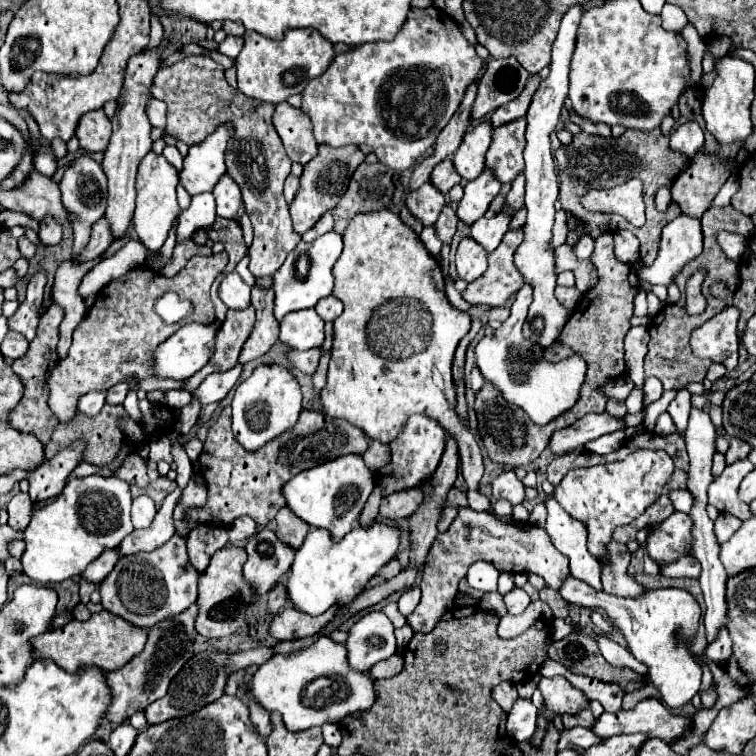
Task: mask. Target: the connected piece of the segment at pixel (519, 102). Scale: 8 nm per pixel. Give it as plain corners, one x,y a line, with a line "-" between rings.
543,68
543,70
541,70
539,74
535,74
535,76
529,76
525,90
523,90
515,100
511,100
509,104
501,106
499,110
495,110
495,112
491,114
491,118
489,118
491,126
497,128
497,126
503,126
503,124
507,124
507,122
513,122
513,120
525,116
525,112
527,112
527,108
529,108
529,104
531,104
531,98
533,98
533,94
535,94
535,90
539,88
539,84
541,84
547,76
549,76
549,70
547,70
547,68

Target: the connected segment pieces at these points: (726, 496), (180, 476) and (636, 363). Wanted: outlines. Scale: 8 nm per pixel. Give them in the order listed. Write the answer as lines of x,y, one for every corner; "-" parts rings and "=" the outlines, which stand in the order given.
745,458
745,460
739,460
731,466
727,466
723,470
723,474
719,478
715,478
711,482
711,490
709,490
709,504
715,506
719,512
723,514
733,514
737,516
739,520
747,520
751,514
749,514
749,506
739,502
739,496
737,496
737,488
739,488
739,482
753,470
755,466
=
179,440
173,442
173,450
171,450
171,454
173,454
175,466
177,466
177,470
175,470
175,472
177,472
175,482
177,482
179,488
184,489
185,484
189,482
189,478
191,478
191,474
193,474
193,464
191,464
191,460
187,458
187,454
183,452
183,446
179,444
=
631,326
629,332
625,334
625,340
623,340
627,374
635,382
635,386
639,386
639,388
643,388
643,384
645,384
643,358
647,354
647,342
649,342
647,326

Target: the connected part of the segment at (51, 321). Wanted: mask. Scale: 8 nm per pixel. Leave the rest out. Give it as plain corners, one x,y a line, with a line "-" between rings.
51,304
51,308
41,316
39,320
39,328
37,328
37,336
35,340
29,344
29,350
23,358
17,358
13,362
13,372
21,378
21,384
25,388
23,398
19,400
19,404
15,406
15,410
11,412
11,426
19,432
31,432
35,434
41,442
49,442
51,432
57,426
57,416
49,410
47,406
47,374
49,370
57,364
57,354
55,354
55,346
59,340
59,324
63,320
65,312
59,304

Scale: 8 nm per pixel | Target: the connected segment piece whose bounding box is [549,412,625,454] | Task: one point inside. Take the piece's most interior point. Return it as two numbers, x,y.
592,426

